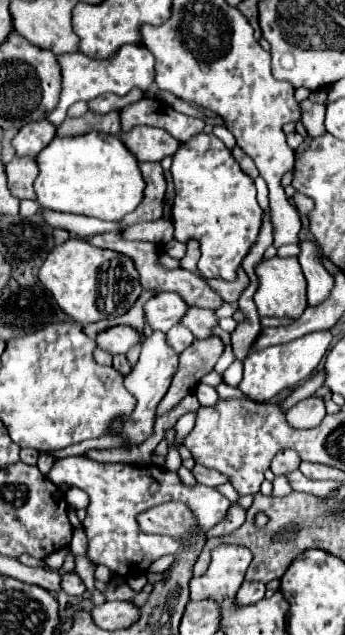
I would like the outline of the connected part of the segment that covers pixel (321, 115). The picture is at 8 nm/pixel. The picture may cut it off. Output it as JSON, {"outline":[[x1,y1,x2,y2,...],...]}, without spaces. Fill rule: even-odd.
{"outline":[[303,100,301,102,303,108,303,118,301,124,307,128,307,134,311,138,319,138,321,134,325,134,325,106,321,104,313,104,311,100]]}

